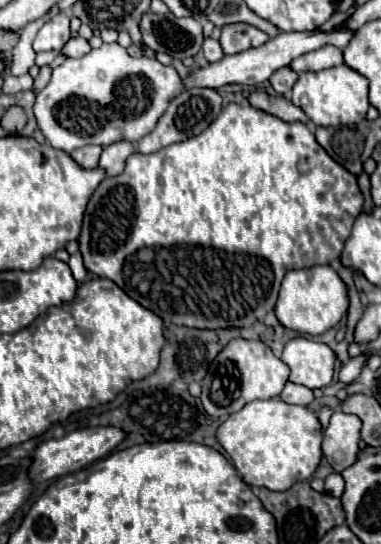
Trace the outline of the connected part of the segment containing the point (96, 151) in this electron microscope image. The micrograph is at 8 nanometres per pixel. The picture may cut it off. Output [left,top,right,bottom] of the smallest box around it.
[69,145,103,169]

